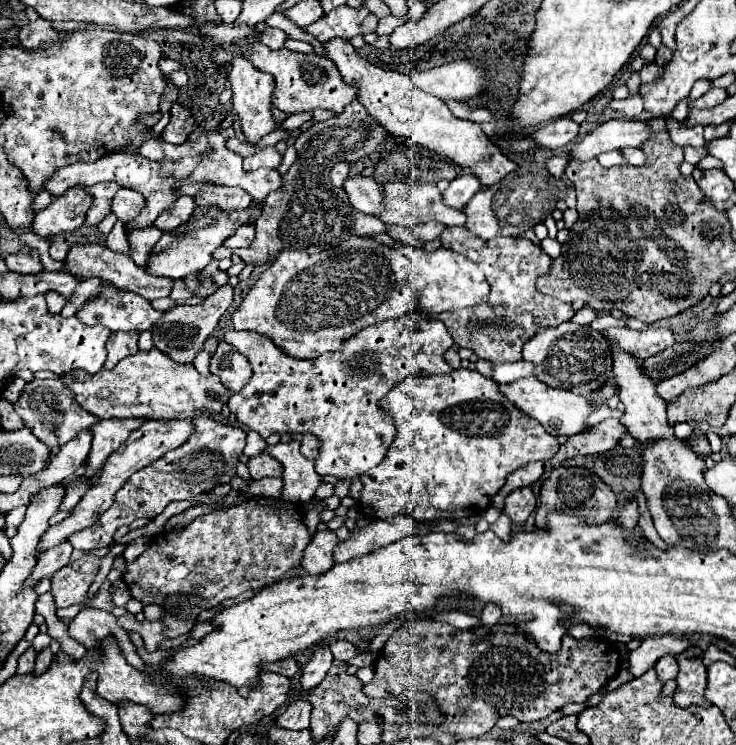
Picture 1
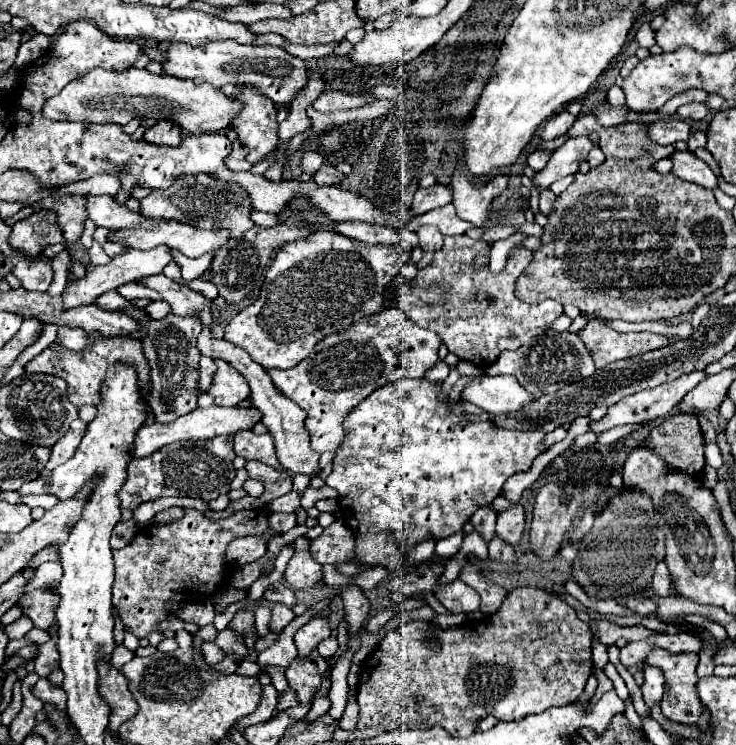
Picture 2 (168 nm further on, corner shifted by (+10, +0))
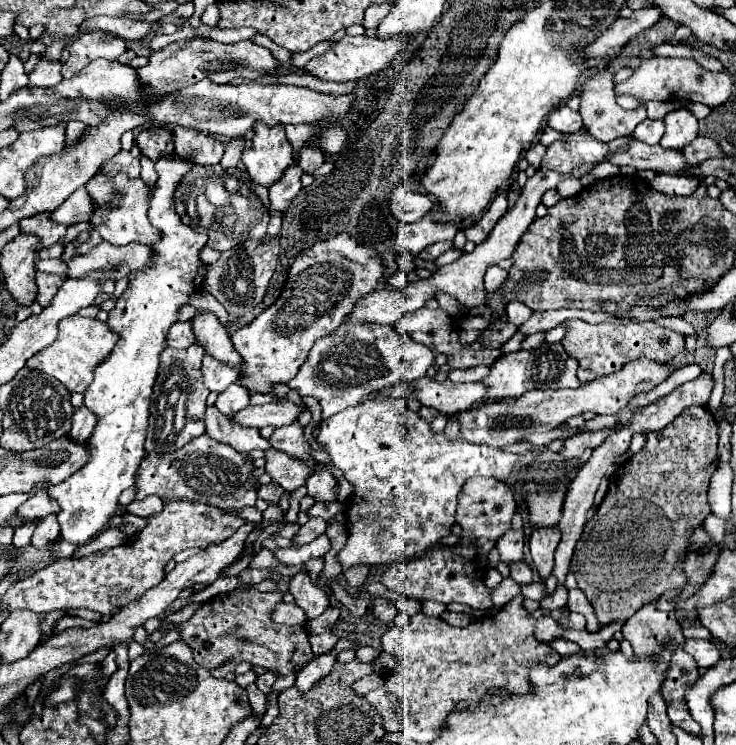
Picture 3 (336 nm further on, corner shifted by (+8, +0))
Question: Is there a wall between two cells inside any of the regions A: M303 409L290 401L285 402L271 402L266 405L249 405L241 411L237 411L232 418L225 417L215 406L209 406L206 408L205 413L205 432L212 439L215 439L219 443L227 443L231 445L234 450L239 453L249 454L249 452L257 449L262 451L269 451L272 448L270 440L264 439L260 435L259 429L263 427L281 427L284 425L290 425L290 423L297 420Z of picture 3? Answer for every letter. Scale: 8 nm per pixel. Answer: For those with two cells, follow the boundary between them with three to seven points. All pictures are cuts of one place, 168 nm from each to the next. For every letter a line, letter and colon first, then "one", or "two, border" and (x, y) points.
A: two, border (231, 418), (233, 422), (258, 429)

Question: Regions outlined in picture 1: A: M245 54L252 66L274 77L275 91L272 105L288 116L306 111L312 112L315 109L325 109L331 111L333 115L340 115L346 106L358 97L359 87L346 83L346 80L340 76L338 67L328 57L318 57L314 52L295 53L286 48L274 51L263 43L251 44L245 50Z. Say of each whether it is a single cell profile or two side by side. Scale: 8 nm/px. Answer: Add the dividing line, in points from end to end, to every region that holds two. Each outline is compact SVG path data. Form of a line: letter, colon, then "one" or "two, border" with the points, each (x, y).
A: one

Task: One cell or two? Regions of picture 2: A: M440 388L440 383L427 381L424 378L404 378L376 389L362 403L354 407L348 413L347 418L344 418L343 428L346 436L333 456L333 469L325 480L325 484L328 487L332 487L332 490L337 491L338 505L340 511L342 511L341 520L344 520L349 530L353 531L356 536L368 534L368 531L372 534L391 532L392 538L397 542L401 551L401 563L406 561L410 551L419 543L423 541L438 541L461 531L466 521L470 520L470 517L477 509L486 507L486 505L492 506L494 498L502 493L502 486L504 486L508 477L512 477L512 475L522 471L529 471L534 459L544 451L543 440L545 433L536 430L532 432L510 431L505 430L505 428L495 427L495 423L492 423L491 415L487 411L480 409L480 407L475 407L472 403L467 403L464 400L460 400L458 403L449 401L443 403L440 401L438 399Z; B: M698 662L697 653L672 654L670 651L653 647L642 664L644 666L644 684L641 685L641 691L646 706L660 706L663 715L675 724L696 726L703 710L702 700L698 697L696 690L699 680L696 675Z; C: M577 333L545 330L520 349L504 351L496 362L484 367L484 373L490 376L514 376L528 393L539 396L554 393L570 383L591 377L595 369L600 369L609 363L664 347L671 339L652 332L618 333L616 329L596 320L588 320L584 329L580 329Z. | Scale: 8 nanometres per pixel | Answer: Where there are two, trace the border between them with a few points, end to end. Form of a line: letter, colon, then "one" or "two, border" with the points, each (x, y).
A: one
B: two, border (644, 666), (656, 666), (663, 674), (664, 689), (658, 703), (659, 705)
C: two, border (578, 333), (579, 338), (591, 355), (595, 368)

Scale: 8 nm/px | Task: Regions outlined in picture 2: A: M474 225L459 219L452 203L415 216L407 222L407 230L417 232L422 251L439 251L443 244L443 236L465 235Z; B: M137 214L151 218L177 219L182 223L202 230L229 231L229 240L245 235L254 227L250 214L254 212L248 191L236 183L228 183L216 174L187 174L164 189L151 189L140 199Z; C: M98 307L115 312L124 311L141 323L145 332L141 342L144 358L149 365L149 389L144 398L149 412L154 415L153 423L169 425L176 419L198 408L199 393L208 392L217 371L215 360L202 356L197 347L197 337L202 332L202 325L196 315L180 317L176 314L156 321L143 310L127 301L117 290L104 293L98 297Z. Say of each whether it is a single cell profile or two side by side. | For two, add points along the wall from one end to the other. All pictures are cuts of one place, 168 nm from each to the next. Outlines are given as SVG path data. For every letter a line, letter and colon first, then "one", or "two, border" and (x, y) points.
A: two, border (417, 232), (423, 225), (432, 225), (442, 236)
B: one
C: two, border (203, 356), (198, 361), (197, 385), (199, 392)

